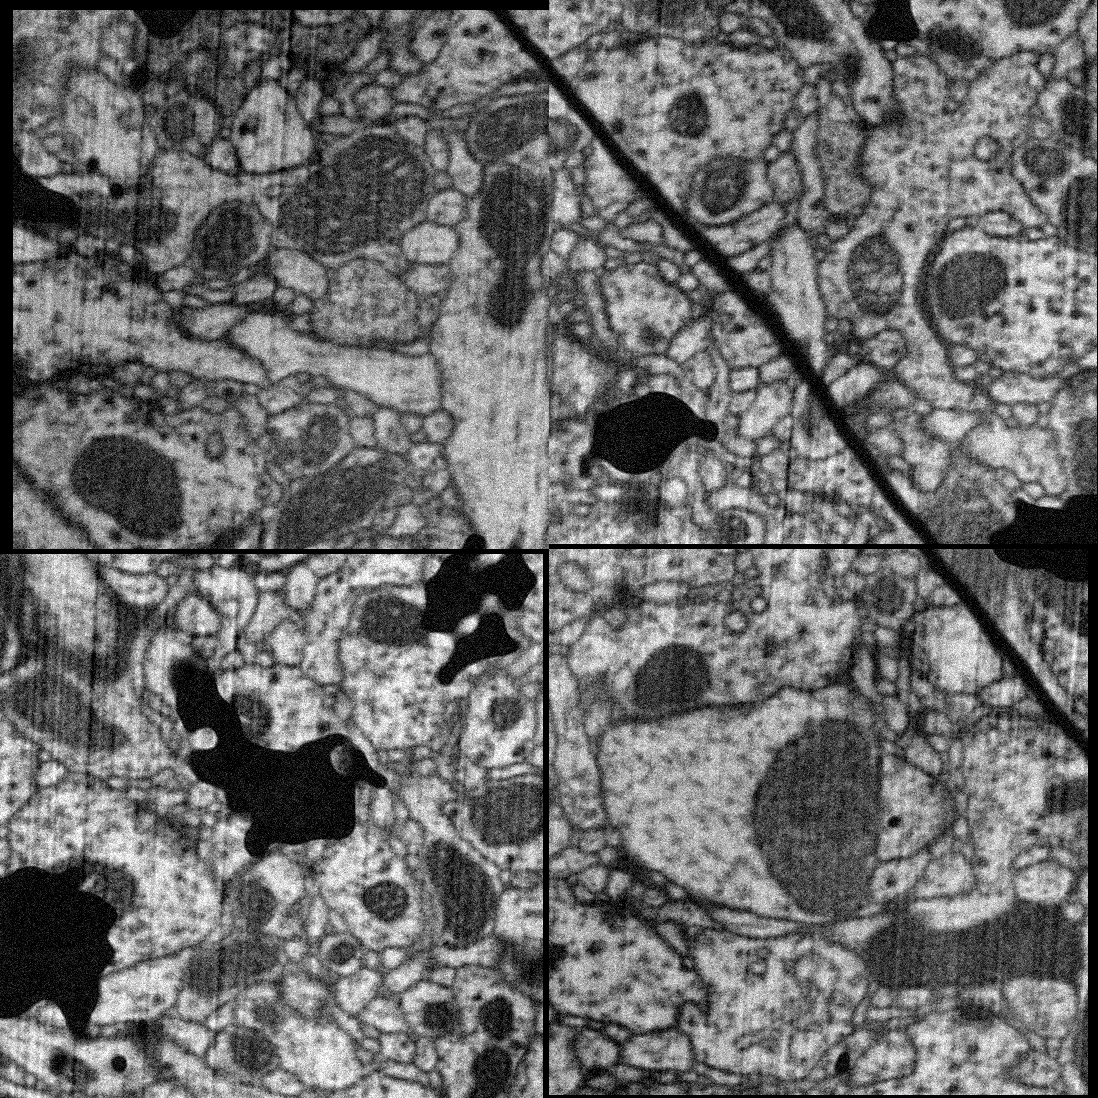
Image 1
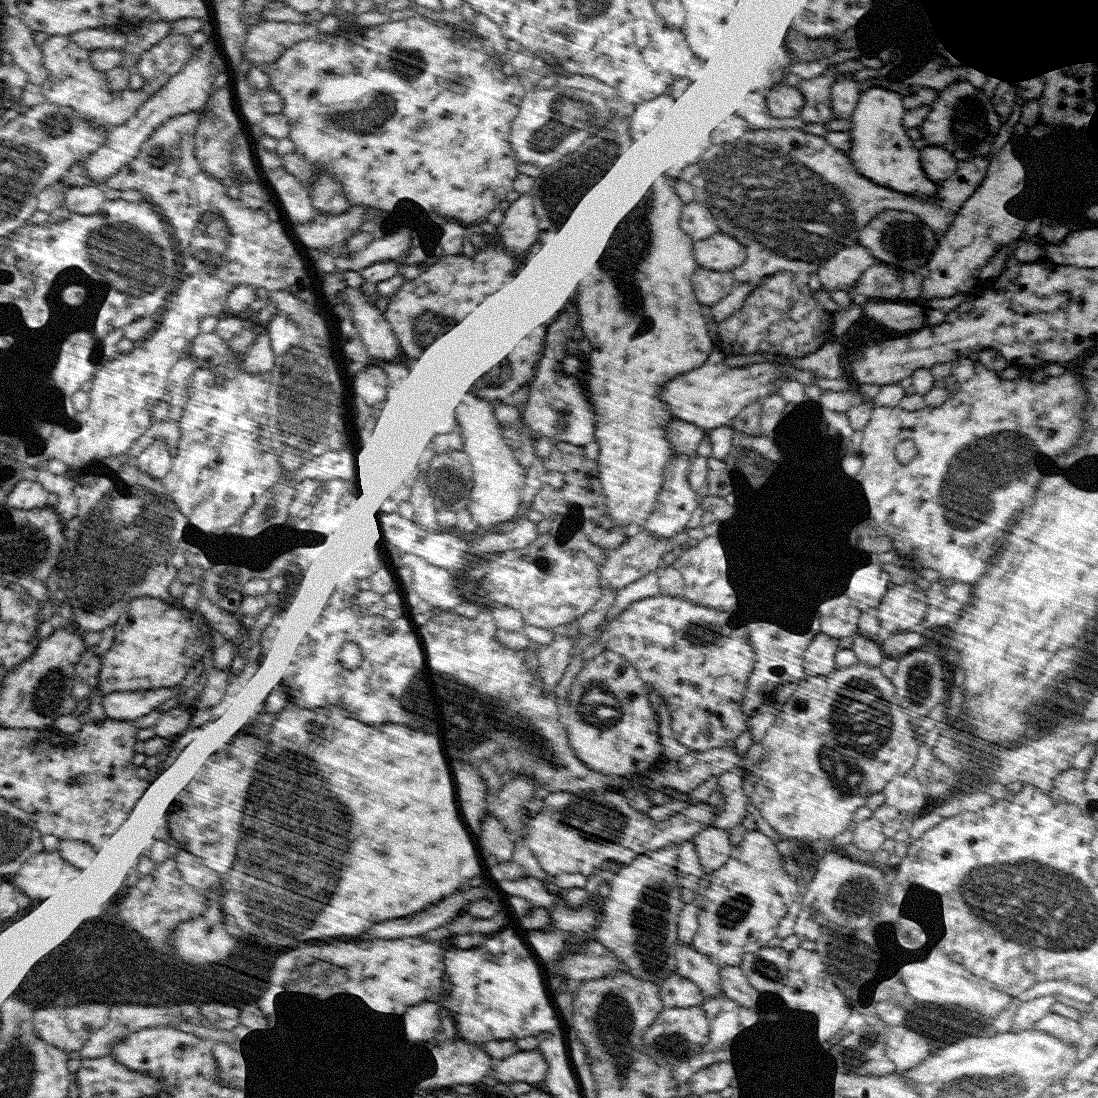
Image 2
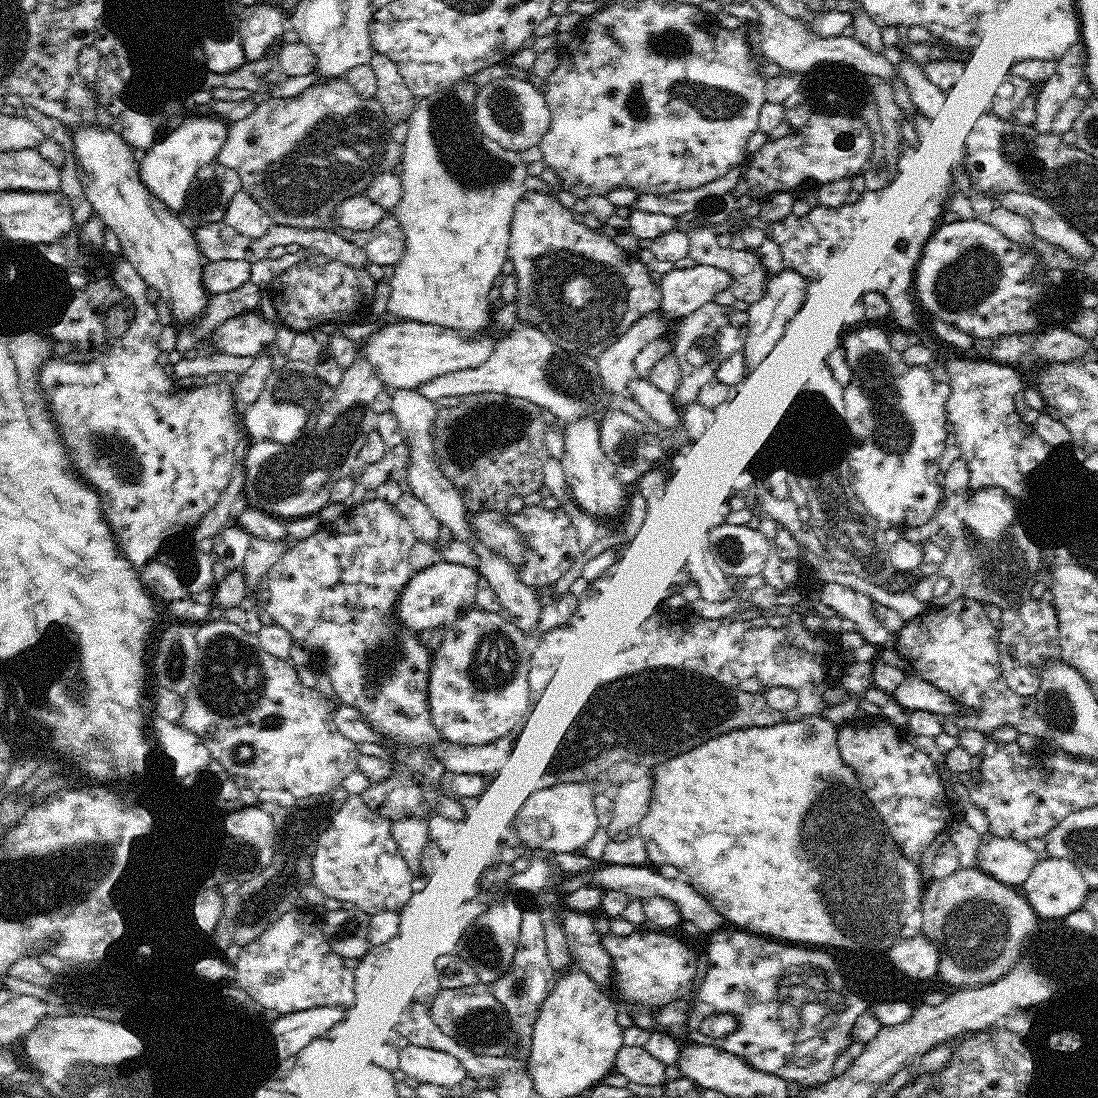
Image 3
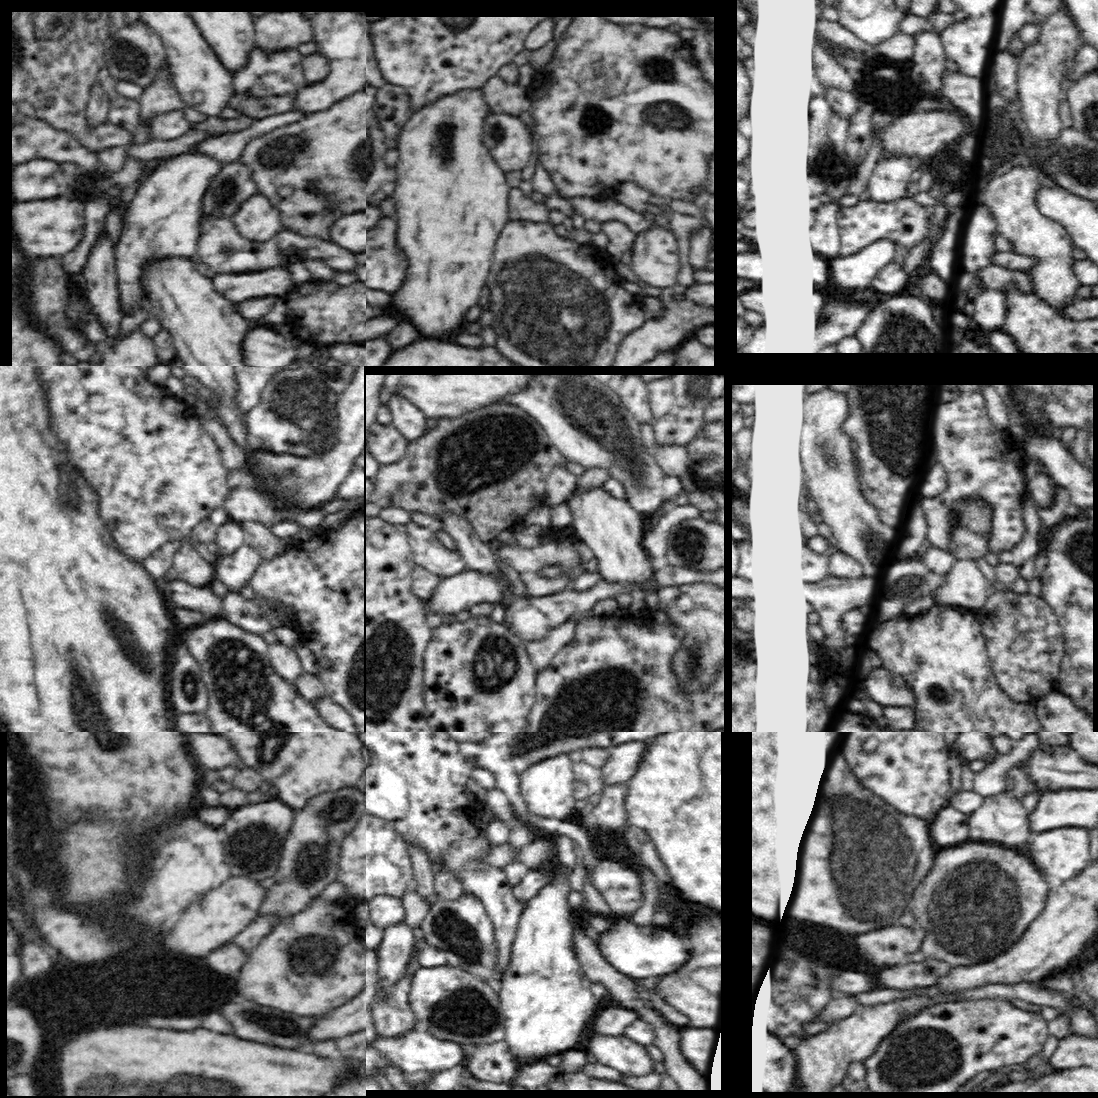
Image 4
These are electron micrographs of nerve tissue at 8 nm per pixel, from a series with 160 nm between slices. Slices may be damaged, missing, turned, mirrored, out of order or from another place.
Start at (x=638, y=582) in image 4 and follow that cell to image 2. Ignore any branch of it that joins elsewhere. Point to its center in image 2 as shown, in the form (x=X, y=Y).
(x=497, y=487)

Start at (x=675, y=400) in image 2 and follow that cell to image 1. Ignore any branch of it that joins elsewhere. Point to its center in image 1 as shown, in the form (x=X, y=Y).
(x=413, y=385)

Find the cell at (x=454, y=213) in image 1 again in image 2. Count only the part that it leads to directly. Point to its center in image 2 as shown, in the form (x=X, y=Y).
(x=697, y=224)

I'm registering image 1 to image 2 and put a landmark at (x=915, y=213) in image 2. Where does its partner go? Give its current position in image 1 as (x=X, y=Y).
(x=224, y=197)

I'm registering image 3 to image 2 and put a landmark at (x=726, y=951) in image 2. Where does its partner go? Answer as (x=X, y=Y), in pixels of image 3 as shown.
(x=380, y=917)

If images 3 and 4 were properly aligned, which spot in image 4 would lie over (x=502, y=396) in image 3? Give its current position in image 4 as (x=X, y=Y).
(x=508, y=422)

